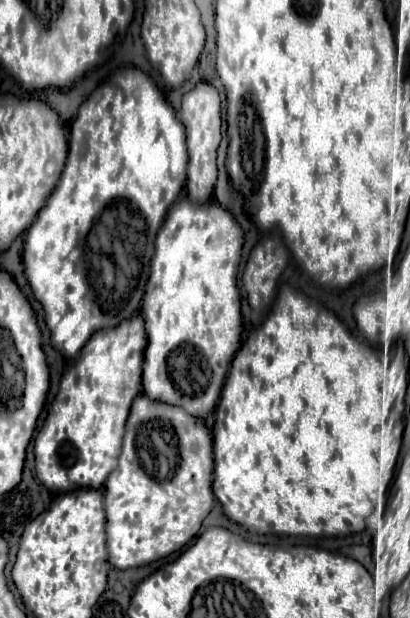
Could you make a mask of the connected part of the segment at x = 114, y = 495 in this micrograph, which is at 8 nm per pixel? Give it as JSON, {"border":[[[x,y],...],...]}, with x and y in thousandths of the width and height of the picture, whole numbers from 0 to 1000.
{"border":[[[341,636],[322,652],[307,681],[288,752],[254,782],[254,824],[263,840],[259,882],[268,911],[288,921],[312,921],[439,892],[483,862],[498,837],[517,824],[517,759],[517,701],[502,691],[502,681],[468,675],[449,662],[429,662],[429,655],[400,655],[400,649],[361,649],[361,642]]]}

